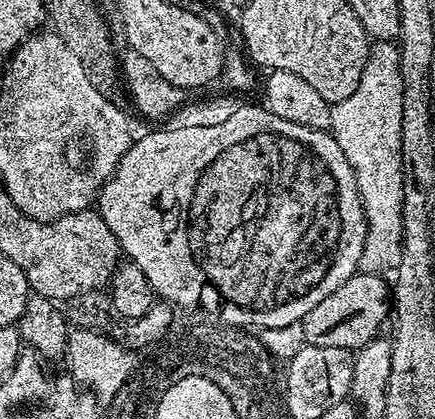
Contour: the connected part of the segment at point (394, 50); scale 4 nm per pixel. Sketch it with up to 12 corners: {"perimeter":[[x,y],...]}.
{"perimeter":[[371,44],[330,133],[358,181],[364,259],[402,261],[402,73]]}

